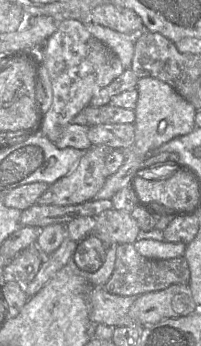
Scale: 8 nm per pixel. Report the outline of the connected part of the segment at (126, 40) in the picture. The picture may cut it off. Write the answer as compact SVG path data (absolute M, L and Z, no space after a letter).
M92 22L84 26L98 41L104 44L119 58L125 70L130 68L134 52L134 37Z

